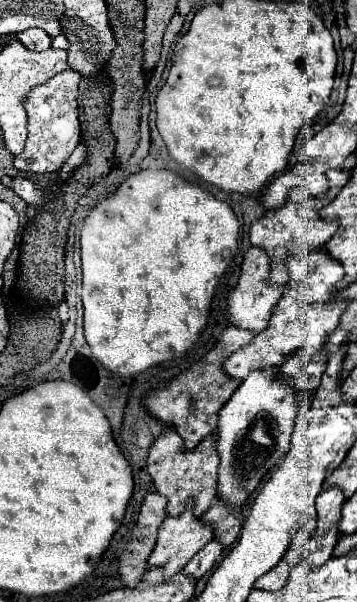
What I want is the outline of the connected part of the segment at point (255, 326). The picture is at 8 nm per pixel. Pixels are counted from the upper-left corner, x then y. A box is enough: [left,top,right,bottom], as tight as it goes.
[226,247,284,335]

